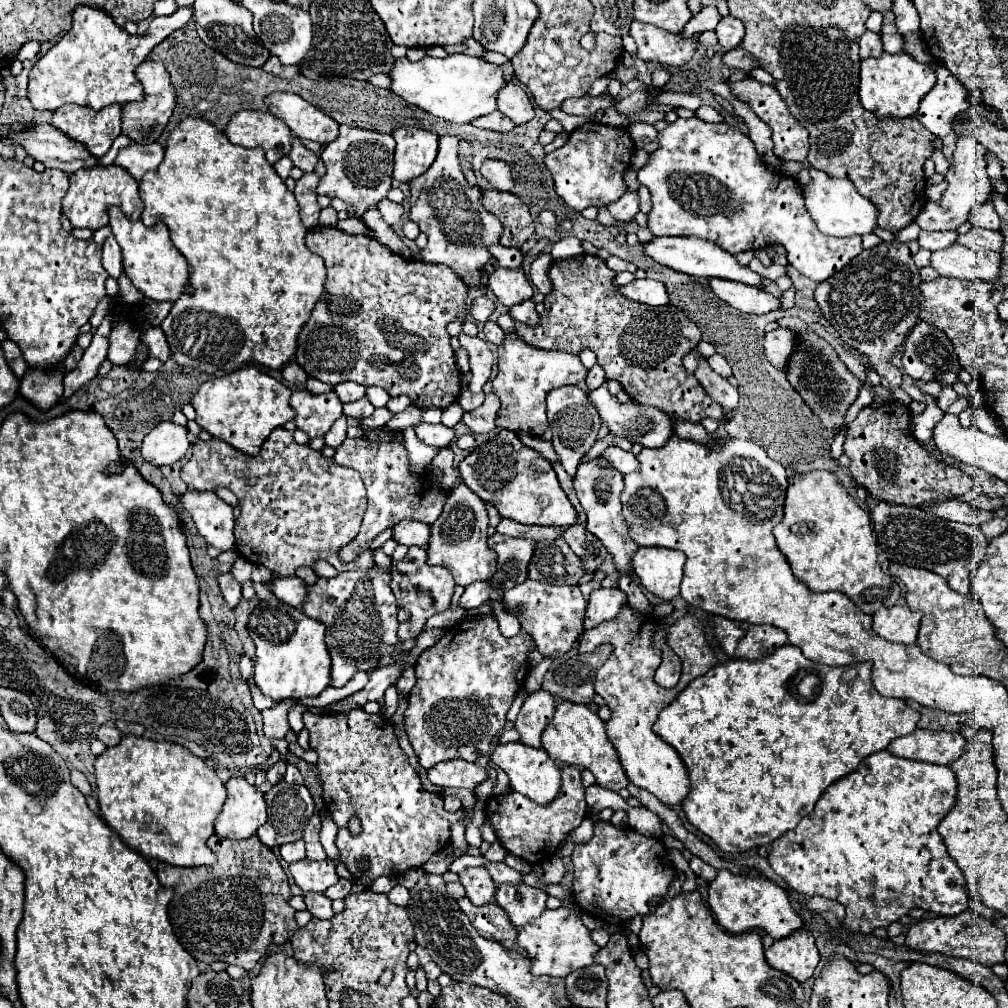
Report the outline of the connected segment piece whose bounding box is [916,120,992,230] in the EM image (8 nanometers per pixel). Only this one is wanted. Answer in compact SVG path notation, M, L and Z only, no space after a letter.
M964 120L954 122L954 132L958 134L958 144L956 144L956 152L954 152L950 170L944 176L948 182L948 190L944 192L940 202L926 204L922 208L922 212L918 214L916 222L920 224L922 230L956 230L960 224L964 224L970 218L970 212L976 206L982 206L990 200L992 184L986 174L986 160L984 160L982 144L974 138L970 128L964 126Z

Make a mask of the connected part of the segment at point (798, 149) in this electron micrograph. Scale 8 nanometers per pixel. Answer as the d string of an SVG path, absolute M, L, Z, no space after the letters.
M746 78L744 82L738 82L732 86L732 92L744 100L754 112L758 118L762 118L766 124L770 124L772 128L772 140L774 140L774 154L780 158L780 160L798 160L798 162L804 162L806 156L808 156L808 150L810 150L810 142L808 142L808 130L788 112L788 106L784 104L784 100L780 98L780 94L776 92L774 86L770 84L760 84L758 80L754 78Z

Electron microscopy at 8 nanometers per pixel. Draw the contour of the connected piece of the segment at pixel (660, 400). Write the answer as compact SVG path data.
M576 256L556 260L548 268L552 292L546 296L546 314L538 326L516 322L514 330L528 344L544 350L578 354L582 348L596 352L606 378L616 380L628 396L644 406L656 406L674 420L700 422L702 418L724 420L722 408L704 392L694 374L688 374L682 358L702 340L700 328L676 306L648 306L632 302L614 286L614 276L598 256Z

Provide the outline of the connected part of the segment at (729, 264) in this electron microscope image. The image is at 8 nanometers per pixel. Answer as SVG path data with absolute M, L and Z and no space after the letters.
M656 236L650 242L644 244L644 252L656 260L662 266L668 266L672 270L690 274L690 276L700 276L700 278L724 278L724 280L736 280L742 284L750 286L760 286L760 276L754 274L748 266L740 266L736 258L728 252L724 252L720 246L700 240L700 238L676 238L676 236Z

